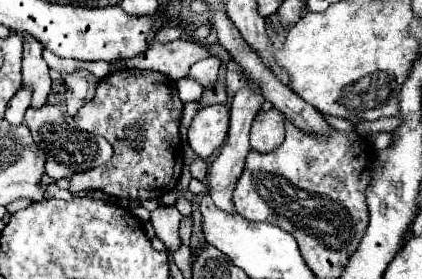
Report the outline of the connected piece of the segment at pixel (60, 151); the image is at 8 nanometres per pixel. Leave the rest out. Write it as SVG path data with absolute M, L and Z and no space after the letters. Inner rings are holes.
M46 104L40 110L30 108L26 112L26 124L28 124L28 128L32 132L32 138L38 144L38 148L42 148L46 152L46 174L52 180L72 178L78 172L86 172L90 168L106 164L112 156L112 146L102 136L82 132L76 126L74 118L68 116L66 112L58 110L56 106Z

